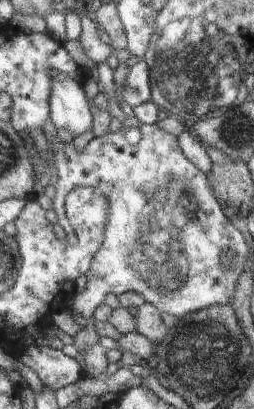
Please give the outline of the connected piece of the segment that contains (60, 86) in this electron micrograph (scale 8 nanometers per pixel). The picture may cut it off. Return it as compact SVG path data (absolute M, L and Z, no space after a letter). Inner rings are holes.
M55 72L50 118L61 130L69 130L77 137L93 131L93 104L87 98L83 85L69 74Z

